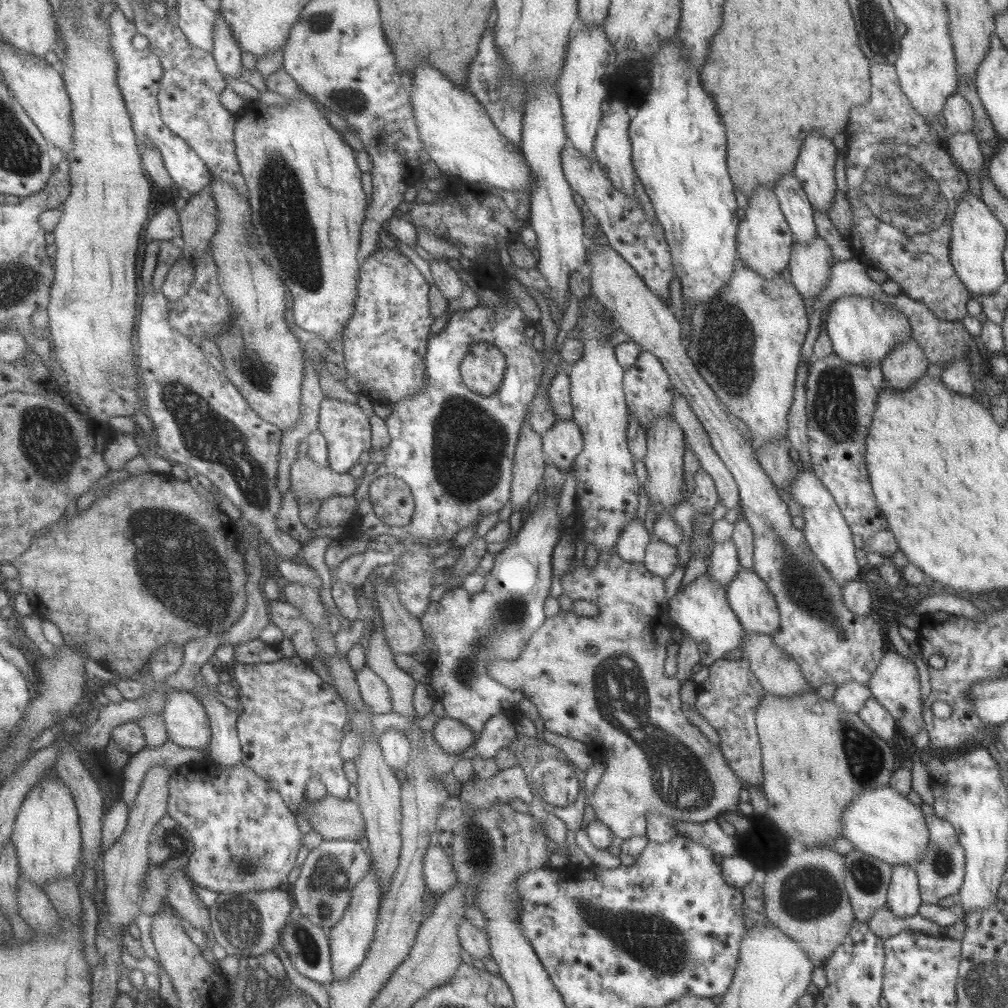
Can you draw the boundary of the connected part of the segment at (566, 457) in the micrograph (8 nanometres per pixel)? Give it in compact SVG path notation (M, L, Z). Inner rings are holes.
M575 419L556 421L544 435L544 452L563 471L569 472L574 467L585 446L586 437Z

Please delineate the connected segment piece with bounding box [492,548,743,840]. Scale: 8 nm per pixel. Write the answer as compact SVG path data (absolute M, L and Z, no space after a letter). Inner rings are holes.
M613 550L599 554L598 564L593 570L589 570L583 563L576 570L570 570L570 574L562 578L564 590L573 600L582 599L590 601L600 609L598 615L593 617L581 616L574 611L563 610L558 616L548 618L547 623L532 637L531 643L525 648L523 655L515 661L493 662L492 676L502 684L508 685L512 690L524 690L527 698L537 705L541 717L545 720L545 728L557 732L562 736L569 736L589 744L594 758L603 761L607 766L602 773L602 778L589 800L595 813L594 820L600 820L604 826L621 839L632 839L633 836L644 836L647 834L648 814L656 810L664 816L670 816L676 822L706 822L706 820L718 819L729 812L737 812L741 800L740 791L743 782L736 777L735 772L729 768L719 746L712 746L712 743L702 734L702 731L694 726L683 711L683 704L680 701L681 682L674 676L665 673L665 662L667 657L667 640L670 626L673 620L668 616L670 589L665 586L665 580L650 573L644 563L632 564L618 556Z

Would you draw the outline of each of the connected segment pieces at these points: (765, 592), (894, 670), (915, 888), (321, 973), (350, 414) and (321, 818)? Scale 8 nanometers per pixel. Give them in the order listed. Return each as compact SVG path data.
M741 568L726 596L745 632L773 636L780 630L780 611L768 585L752 568Z
M889 650L883 654L880 664L869 682L871 696L893 716L897 727L906 736L912 737L916 736L921 728L925 728L920 676L918 674L918 668L910 659L896 653L896 651Z
M894 866L887 892L887 907L892 911L892 915L900 919L912 917L918 913L922 903L915 867Z
M303 916L283 932L283 945L298 970L322 984L335 981L330 934Z
M326 397L321 410L321 432L326 436L330 448L331 467L339 473L350 472L360 464L364 452L372 450L371 413L358 404L341 401L336 397Z
M332 795L318 805L305 800L300 813L324 840L360 841L367 837L367 821L358 800L343 800Z

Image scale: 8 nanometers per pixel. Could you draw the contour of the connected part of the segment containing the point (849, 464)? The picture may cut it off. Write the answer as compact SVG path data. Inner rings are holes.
M833 352L810 364L805 384L805 413L813 471L826 490L831 492L851 528L855 547L867 553L875 552L892 557L899 550L898 542L886 515L876 502L865 459L866 437L883 388L885 382L882 364L848 365Z

